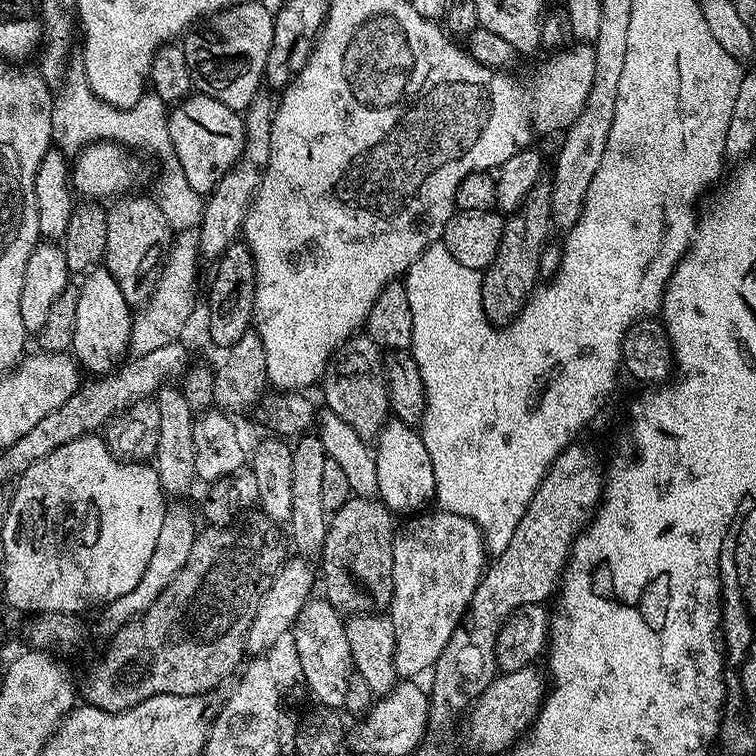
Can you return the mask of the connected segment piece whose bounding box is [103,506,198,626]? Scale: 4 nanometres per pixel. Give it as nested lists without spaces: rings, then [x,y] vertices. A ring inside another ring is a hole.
[[[165,507],[162,530],[158,533],[158,546],[154,546],[154,554],[150,554],[150,562],[146,562],[146,571],[142,574],[142,579],[138,581],[138,586],[134,586],[134,590],[130,590],[130,594],[122,594],[122,598],[111,601],[103,609],[105,618],[116,624],[115,626],[123,626],[143,614],[156,601],[158,594],[166,590],[174,574],[178,574],[178,570],[186,566],[186,558],[190,558],[190,550],[197,535],[198,527],[196,528],[191,514],[186,509]]]

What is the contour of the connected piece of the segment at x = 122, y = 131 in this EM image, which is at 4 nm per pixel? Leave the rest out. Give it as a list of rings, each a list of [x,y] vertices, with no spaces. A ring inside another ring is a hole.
[[[73,71],[53,99],[51,128],[53,145],[64,152],[76,154],[88,144],[107,142],[136,152],[142,150],[160,158],[159,195],[156,193],[154,198],[156,204],[175,233],[193,231],[199,225],[204,215],[205,199],[203,195],[195,192],[186,180],[169,136],[167,103],[155,93],[146,92],[128,109],[112,107],[93,94],[86,78],[84,80],[80,73]]]

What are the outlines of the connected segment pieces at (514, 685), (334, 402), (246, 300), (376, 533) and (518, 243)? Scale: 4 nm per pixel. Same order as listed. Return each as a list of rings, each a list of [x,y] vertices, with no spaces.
[[[532,665],[522,670],[499,673],[490,686],[471,705],[466,721],[466,742],[472,748],[500,755],[510,748],[513,742],[531,727],[548,692],[544,675]]]
[[[357,334],[346,340],[324,369],[323,403],[342,418],[364,441],[379,436],[390,419],[388,383],[384,373],[384,352],[367,334]]]
[[[237,242],[215,261],[212,289],[208,292],[208,336],[221,350],[227,350],[253,327],[256,311],[256,267],[247,244]]]
[[[353,495],[337,512],[331,513],[326,538],[322,549],[324,572],[322,568],[323,595],[341,614],[359,614],[362,612],[379,613],[387,609],[392,602],[392,540],[398,527],[394,513],[379,498]]]
[[[541,182],[524,199],[524,205],[511,213],[504,221],[501,241],[493,262],[482,272],[482,306],[493,325],[511,324],[512,320],[536,291],[539,272],[539,255],[550,240],[548,231],[553,231],[551,220],[551,183]]]

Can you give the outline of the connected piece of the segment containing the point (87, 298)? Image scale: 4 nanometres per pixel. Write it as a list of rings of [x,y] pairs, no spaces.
[[[97,266],[81,280],[84,281],[78,284],[78,311],[74,318],[74,338],[70,352],[85,373],[110,373],[129,351],[134,308],[126,302],[126,298],[122,298],[122,290],[118,290],[118,282],[114,282],[107,268]]]

